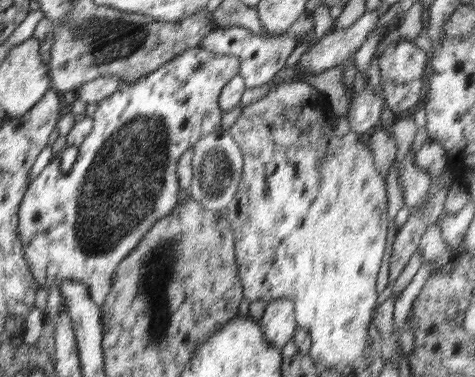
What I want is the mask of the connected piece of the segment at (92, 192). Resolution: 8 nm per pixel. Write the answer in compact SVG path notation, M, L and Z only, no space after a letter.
M199 47L190 48L184 50L180 55L176 55L173 60L166 62L166 64L160 66L157 70L138 79L138 81L128 84L124 83L110 97L98 102L98 108L92 114L93 126L91 132L89 136L85 137L78 149L78 155L72 165L72 171L62 172L60 170L60 158L52 158L45 166L45 169L42 170L42 173L26 189L23 201L20 203L17 220L18 236L20 237L23 255L25 256L28 268L40 286L50 288L55 284L61 283L63 280L72 279L73 281L87 283L88 294L96 304L101 305L104 302L112 286L117 266L136 248L136 245L144 238L144 235L152 226L154 226L154 223L164 218L167 214L170 214L174 210L174 207L178 205L178 192L180 192L178 174L176 174L178 159L203 136L221 128L220 121L223 116L223 111L220 110L220 106L218 105L220 93L222 88L234 76L238 75L239 70L240 59L236 56L218 55L204 51L204 49L200 49Z

